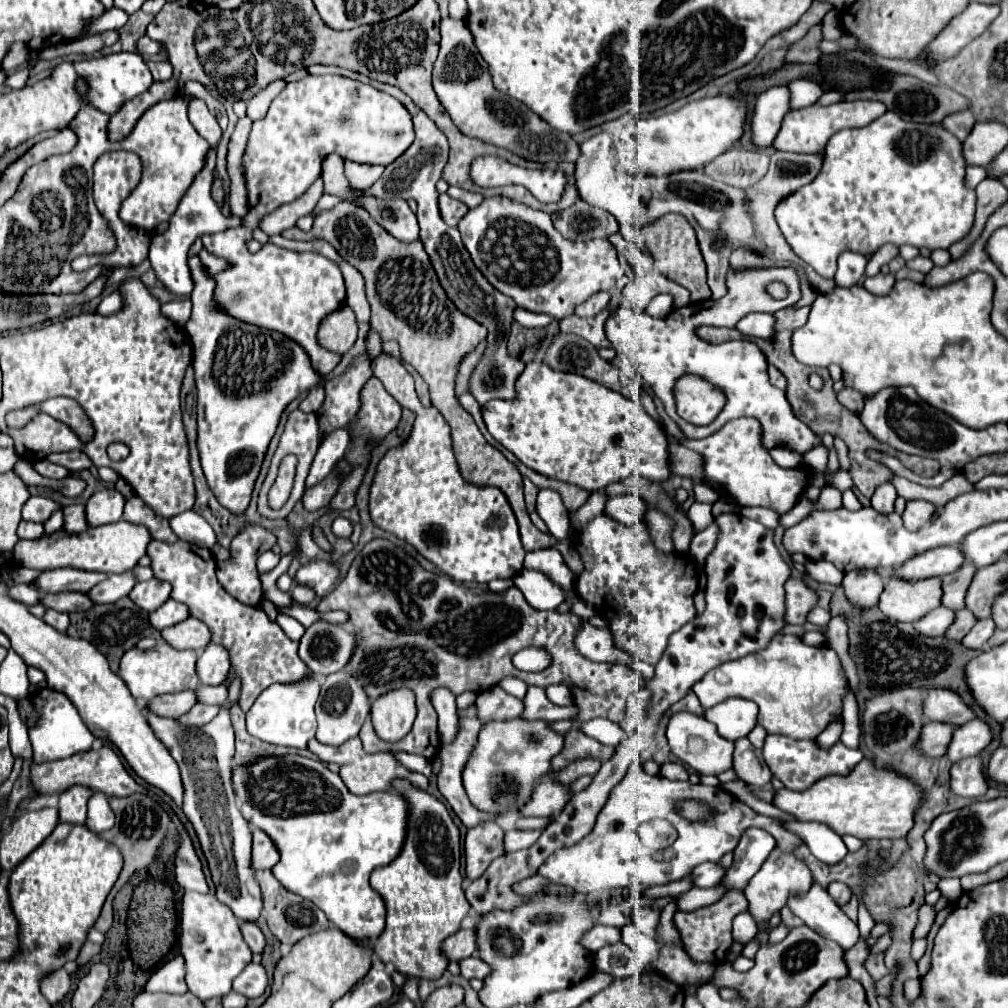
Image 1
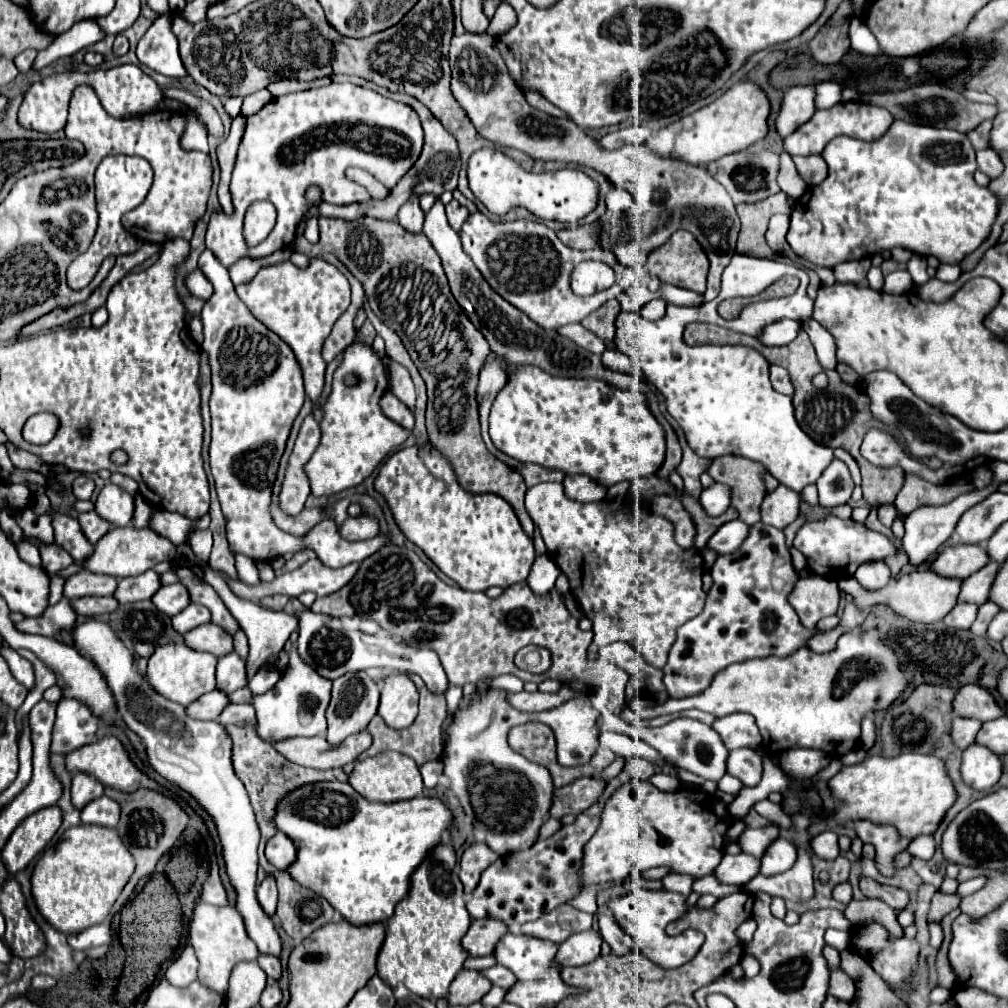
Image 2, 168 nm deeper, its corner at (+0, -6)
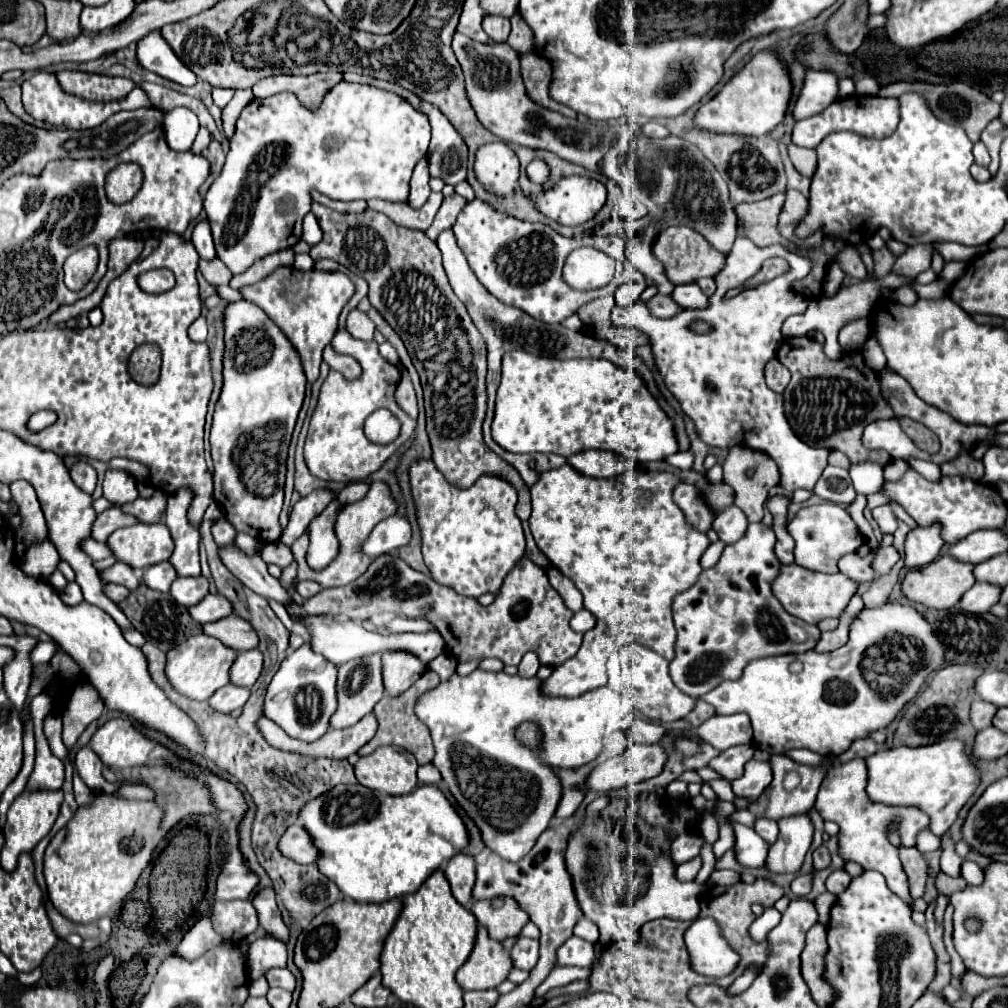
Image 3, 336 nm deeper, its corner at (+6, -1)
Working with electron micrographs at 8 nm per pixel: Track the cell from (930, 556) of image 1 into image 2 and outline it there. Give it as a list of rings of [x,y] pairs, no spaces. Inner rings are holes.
[[[964,544],[964,546],[948,546],[944,548],[932,562],[930,568],[940,576],[958,576],[964,580],[966,576],[974,574],[988,562],[986,550],[982,546]]]

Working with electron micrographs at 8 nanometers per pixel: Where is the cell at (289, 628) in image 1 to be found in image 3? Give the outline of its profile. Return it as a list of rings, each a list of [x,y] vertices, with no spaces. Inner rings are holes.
[[[268,601],[270,603],[270,607],[276,613],[277,617],[282,621],[285,627],[291,632],[295,627],[294,621],[291,619],[290,615],[288,614],[286,608],[280,604],[276,603],[276,601]]]

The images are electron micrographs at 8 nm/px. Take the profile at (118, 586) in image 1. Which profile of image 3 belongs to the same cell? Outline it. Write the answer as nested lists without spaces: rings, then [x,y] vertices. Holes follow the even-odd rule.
[[[162,561],[162,563],[156,563],[144,571],[142,583],[150,589],[156,589],[156,591],[170,591],[170,585],[176,577],[178,577],[178,573],[172,567],[172,563]]]

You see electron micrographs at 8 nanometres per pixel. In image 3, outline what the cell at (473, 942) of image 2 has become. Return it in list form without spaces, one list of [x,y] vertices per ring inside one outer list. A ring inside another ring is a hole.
[[[496,897],[496,899],[480,899],[472,903],[472,913],[478,923],[484,925],[492,939],[504,941],[506,937],[520,935],[522,927],[530,921],[528,913],[516,903],[516,899]]]

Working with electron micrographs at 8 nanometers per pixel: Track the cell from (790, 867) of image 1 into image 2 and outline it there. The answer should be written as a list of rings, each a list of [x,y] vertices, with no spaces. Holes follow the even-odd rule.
[[[776,838],[766,854],[762,856],[762,866],[760,866],[760,874],[764,876],[776,876],[776,874],[782,874],[786,870],[792,868],[792,864],[796,862],[798,854],[796,854],[796,848],[784,840],[784,838]]]

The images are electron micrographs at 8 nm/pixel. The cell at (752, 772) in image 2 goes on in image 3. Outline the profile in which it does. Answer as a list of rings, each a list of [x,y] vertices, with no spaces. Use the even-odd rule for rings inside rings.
[[[736,745],[714,757],[708,763],[708,767],[712,767],[720,777],[734,781],[744,773],[744,765],[752,759],[752,755],[754,755],[752,745]]]

